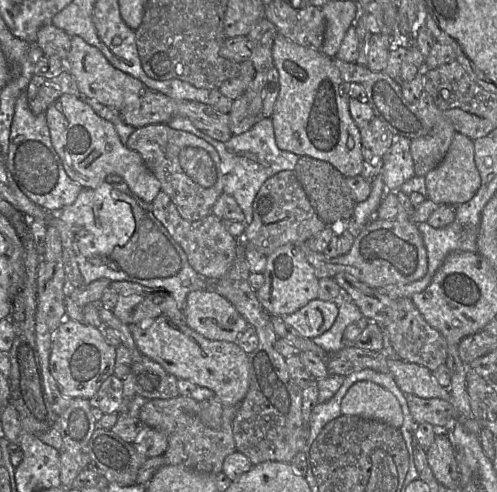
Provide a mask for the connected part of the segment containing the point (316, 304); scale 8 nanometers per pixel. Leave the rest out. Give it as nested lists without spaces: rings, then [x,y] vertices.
[[[316,298],[297,312],[284,316],[283,320],[299,335],[312,340],[332,327],[338,313],[339,307],[334,301]]]

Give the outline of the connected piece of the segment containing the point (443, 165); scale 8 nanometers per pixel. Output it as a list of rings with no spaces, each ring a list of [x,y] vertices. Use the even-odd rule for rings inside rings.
[[[456,133],[445,158],[425,176],[425,183],[426,199],[437,205],[457,206],[470,201],[481,185],[481,177],[474,159],[474,141]]]

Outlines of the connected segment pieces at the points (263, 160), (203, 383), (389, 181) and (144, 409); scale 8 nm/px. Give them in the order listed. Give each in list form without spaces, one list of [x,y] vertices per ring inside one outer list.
[[[175,117],[168,123],[173,129],[187,131],[210,143],[218,152],[224,174],[224,193],[232,196],[245,215],[246,224],[253,220],[253,202],[264,182],[280,171],[293,171],[299,156],[278,148],[272,118],[259,118],[255,125],[248,131],[232,135],[225,142],[218,141],[201,130],[184,117]]]
[[[161,315],[147,323],[129,325],[137,349],[142,355],[159,363],[168,373],[177,379],[186,379],[196,386],[206,387],[215,393],[222,404],[233,406],[240,404],[249,389],[248,354],[235,342],[210,340],[195,332],[182,321],[175,321]]]
[[[396,137],[383,156],[381,176],[389,192],[400,191],[402,184],[415,176],[410,142],[406,137]]]
[[[190,396],[171,399],[150,399],[140,408],[139,419],[150,429],[164,433],[168,447],[163,454],[164,465],[182,465],[212,475],[222,470],[225,457],[236,451],[232,428],[211,429],[200,419],[199,402]]]

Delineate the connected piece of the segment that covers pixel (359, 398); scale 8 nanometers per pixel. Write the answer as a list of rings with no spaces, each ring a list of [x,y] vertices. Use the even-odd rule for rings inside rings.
[[[368,381],[357,382],[347,391],[341,413],[377,420],[398,429],[404,422],[402,407],[395,395]]]

